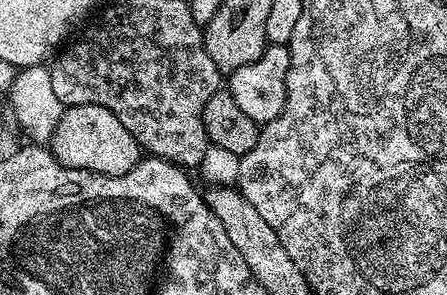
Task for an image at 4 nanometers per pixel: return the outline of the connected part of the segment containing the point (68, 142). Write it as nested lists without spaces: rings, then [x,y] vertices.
[[[99,105],[64,107],[55,132],[49,141],[49,151],[66,168],[96,172],[102,176],[123,176],[139,165],[141,147],[123,127],[115,114]]]

